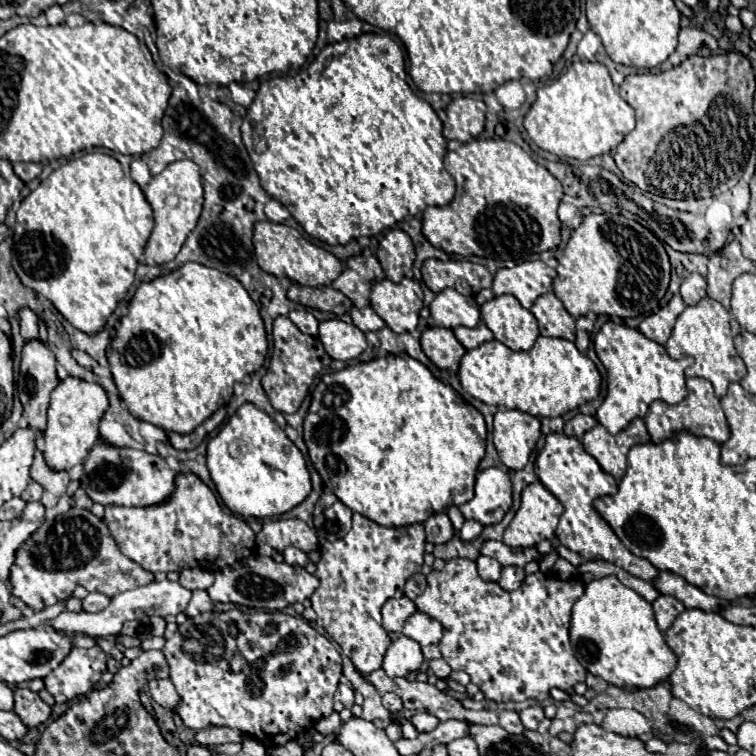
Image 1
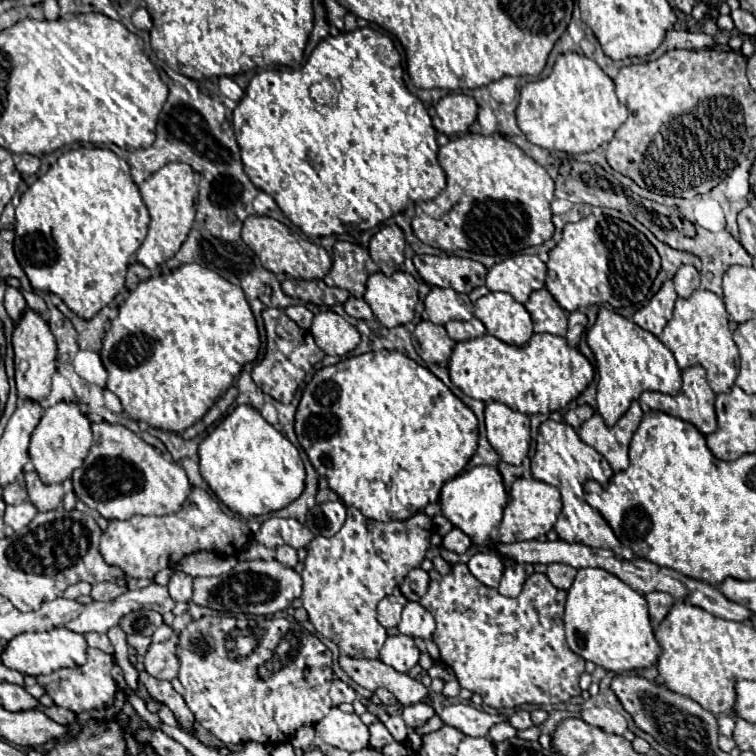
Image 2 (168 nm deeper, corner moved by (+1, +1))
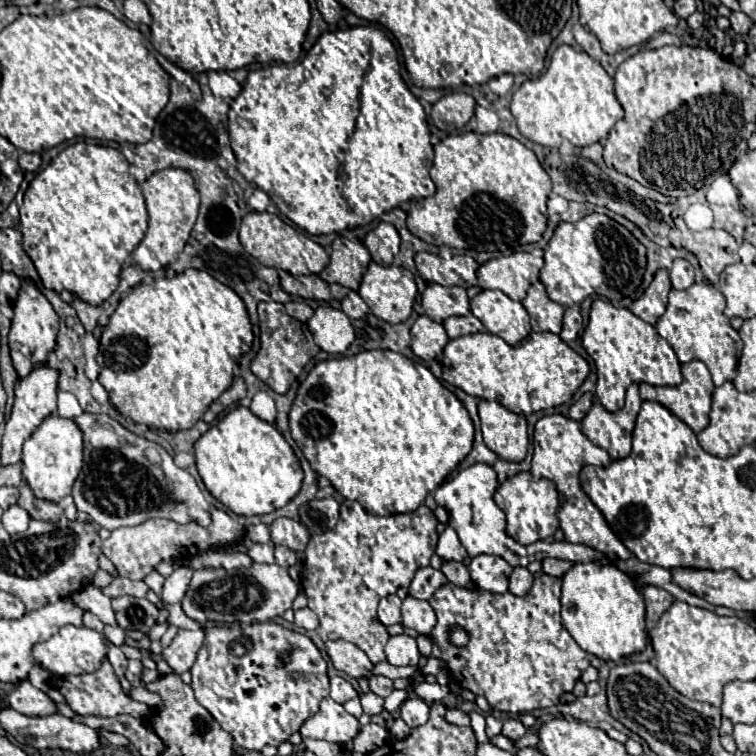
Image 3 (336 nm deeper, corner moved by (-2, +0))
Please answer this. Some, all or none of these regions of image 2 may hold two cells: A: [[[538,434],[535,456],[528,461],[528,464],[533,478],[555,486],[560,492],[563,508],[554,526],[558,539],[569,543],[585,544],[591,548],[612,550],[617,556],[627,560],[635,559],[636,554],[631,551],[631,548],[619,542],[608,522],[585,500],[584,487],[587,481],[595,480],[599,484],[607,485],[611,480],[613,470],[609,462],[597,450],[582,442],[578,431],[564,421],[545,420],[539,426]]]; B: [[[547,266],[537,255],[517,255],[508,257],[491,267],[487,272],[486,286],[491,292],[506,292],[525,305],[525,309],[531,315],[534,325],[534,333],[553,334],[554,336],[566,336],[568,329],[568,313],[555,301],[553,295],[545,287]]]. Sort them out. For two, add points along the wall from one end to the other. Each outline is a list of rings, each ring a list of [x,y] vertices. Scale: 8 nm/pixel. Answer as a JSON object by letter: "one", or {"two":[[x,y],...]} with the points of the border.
{"A":"one","B":{"two":[[545,287],[534,291],[523,304]]}}

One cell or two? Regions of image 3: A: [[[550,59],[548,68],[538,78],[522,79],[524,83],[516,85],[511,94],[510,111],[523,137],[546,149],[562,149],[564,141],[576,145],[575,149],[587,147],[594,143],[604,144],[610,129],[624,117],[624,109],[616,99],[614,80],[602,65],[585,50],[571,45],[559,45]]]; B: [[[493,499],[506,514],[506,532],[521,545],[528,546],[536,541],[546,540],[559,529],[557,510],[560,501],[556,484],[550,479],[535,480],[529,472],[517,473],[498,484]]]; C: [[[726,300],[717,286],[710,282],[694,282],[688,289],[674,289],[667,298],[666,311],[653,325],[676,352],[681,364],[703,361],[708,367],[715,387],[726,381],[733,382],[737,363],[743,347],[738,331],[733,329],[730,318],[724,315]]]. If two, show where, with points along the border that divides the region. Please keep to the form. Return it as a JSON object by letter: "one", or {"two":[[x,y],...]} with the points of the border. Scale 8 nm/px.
{"A":"one","B":"one","C":"one"}

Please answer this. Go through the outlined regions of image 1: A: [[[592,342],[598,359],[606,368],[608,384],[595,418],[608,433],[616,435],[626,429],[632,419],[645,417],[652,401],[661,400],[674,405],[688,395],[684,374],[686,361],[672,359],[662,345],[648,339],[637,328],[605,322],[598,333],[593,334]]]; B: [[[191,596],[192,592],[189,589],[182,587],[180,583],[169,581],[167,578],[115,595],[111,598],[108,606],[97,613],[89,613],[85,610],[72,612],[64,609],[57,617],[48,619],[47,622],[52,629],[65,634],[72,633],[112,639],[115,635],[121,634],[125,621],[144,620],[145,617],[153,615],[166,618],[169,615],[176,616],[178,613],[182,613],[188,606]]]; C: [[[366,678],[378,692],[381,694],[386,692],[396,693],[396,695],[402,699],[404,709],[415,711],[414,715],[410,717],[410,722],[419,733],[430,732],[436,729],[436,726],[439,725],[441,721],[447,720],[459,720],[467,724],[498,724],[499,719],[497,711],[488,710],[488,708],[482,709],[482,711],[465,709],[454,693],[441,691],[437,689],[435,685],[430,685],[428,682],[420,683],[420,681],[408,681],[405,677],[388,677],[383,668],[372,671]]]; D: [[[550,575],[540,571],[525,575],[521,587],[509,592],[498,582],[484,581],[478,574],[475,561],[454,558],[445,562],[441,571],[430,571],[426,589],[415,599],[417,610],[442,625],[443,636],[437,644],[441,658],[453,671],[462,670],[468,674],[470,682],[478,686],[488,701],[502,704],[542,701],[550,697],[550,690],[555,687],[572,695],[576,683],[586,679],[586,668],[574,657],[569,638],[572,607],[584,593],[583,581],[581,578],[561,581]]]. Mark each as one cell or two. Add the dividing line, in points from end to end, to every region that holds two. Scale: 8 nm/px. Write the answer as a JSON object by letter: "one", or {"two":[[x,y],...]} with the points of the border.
{"A":"one","B":"one","C":{"two":[[415,712],[421,710],[430,712],[440,721]]},"D":"one"}

